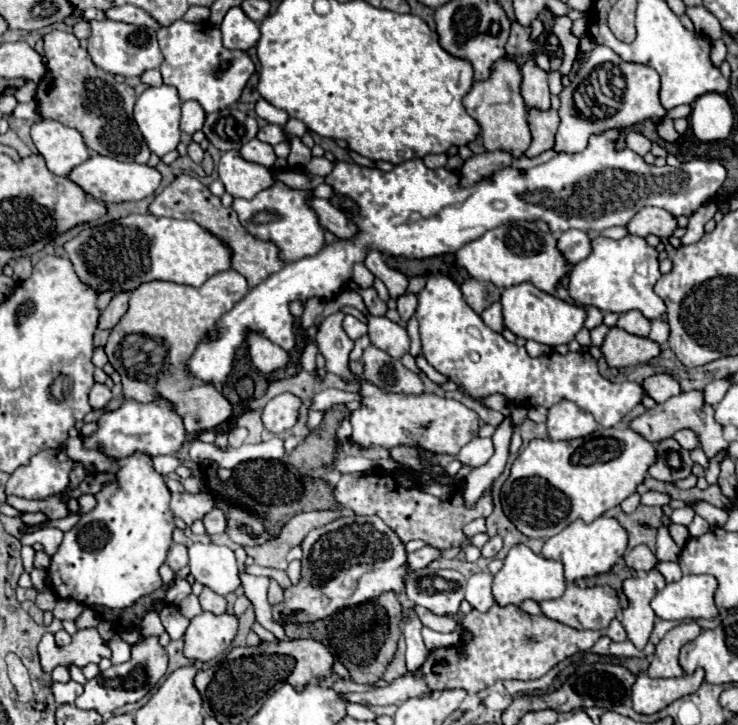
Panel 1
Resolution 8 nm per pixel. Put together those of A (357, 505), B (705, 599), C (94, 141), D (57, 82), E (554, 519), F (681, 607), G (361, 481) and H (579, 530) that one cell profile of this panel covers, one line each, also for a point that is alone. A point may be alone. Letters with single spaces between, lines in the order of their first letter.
A G
B F
C D
E
H

